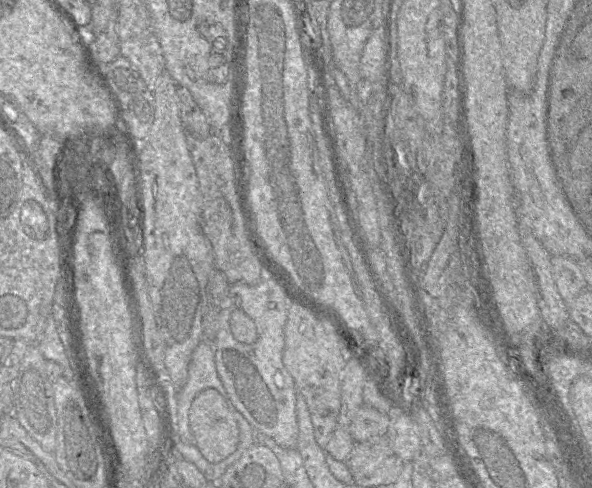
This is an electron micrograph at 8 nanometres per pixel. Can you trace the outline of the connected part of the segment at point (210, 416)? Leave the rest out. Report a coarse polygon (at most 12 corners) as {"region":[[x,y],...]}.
{"region":[[217,390],[189,409],[195,446],[217,464],[237,449],[238,425]]}

